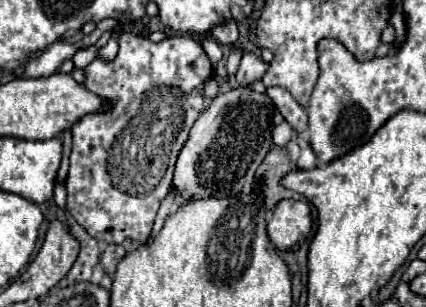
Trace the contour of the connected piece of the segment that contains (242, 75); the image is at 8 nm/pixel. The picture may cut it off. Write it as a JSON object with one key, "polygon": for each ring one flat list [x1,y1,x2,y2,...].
{"polygon":[[248,52,248,54,244,54,244,56,242,56,240,68,238,68,238,72,236,72,236,80,238,80,238,84,248,86,248,84,252,84,252,82,260,80,260,78,264,76,266,68,268,68,268,64,266,64,266,62,262,62,256,54]]}

